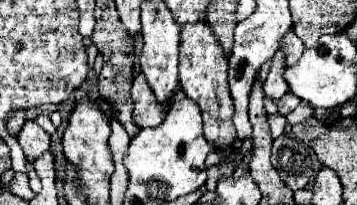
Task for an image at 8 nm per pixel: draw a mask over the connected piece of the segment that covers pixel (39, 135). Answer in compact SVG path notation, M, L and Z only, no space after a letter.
M31 119L25 121L25 125L21 127L21 131L17 135L17 141L19 141L19 145L23 147L23 151L29 159L35 159L41 153L49 151L49 139L51 137Z

